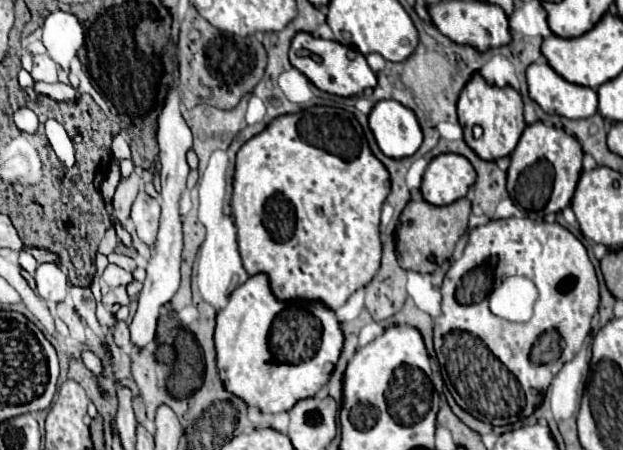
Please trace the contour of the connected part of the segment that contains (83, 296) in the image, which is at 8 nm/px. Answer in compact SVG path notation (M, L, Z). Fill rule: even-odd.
M69 286L69 294L75 300L75 308L83 316L83 320L93 328L95 334L101 334L101 326L99 326L99 322L95 318L95 298L93 298L93 292L89 288Z

